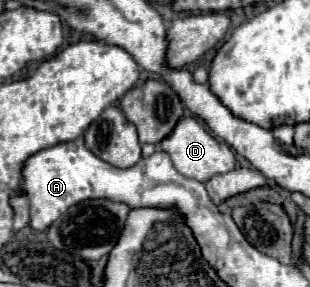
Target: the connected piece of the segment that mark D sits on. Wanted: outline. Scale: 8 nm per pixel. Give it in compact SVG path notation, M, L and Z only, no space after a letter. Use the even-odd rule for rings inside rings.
M184 117L184 119L180 119L178 125L176 125L176 129L172 131L172 135L166 137L158 147L170 155L174 167L176 167L184 177L196 179L196 181L200 181L200 183L206 183L206 181L212 179L214 175L228 173L228 171L232 171L232 169L238 167L234 151L232 151L224 141L216 141L194 117Z

